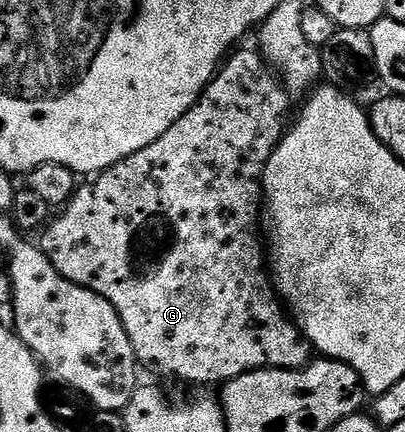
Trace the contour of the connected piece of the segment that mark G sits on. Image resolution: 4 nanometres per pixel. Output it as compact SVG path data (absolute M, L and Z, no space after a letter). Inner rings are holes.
M241 50L230 53L223 65L218 69L214 79L201 94L200 100L155 144L127 156L111 168L102 170L92 179L93 186L78 185L73 199L65 203L63 212L52 219L44 227L39 239L41 251L55 264L55 268L67 280L93 290L103 296L115 308L127 336L131 340L131 348L135 348L135 356L142 367L157 366L161 374L170 374L173 378L182 378L185 382L198 382L201 386L213 386L238 378L248 370L299 370L308 366L311 361L311 347L304 334L292 317L287 316L267 269L267 254L262 249L263 242L259 234L259 219L263 214L263 182L265 169L283 137L287 126L285 113L289 110L290 91L285 89L282 75L267 61L264 53L253 50Z

